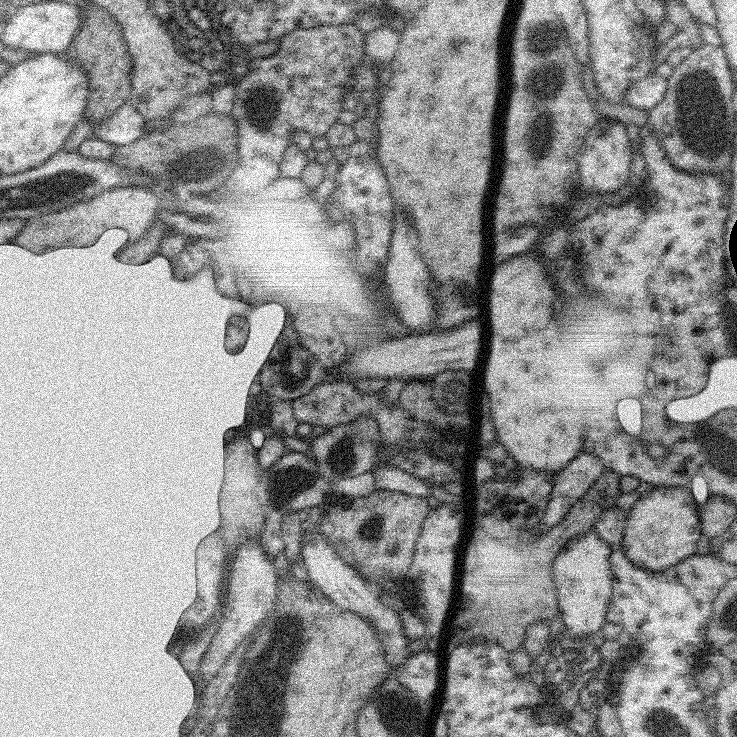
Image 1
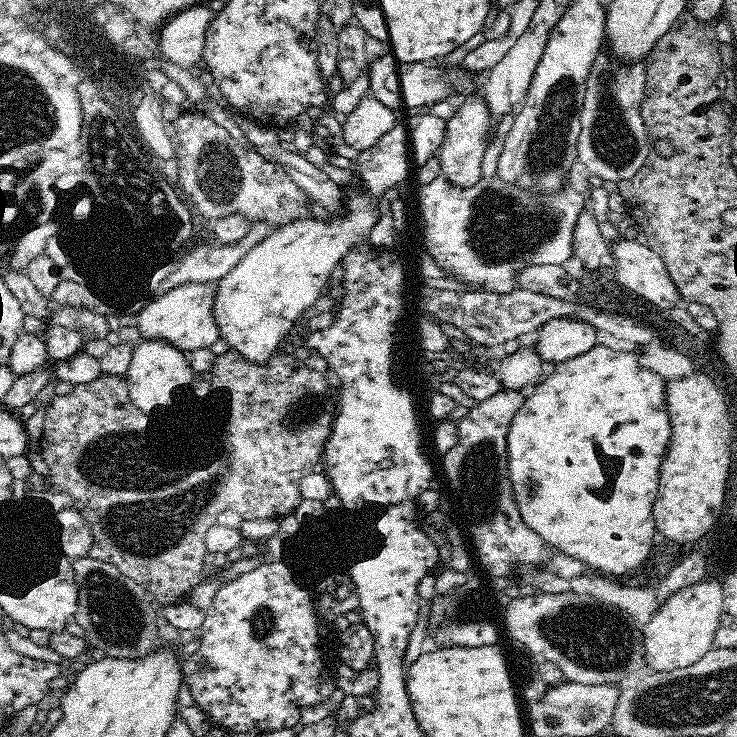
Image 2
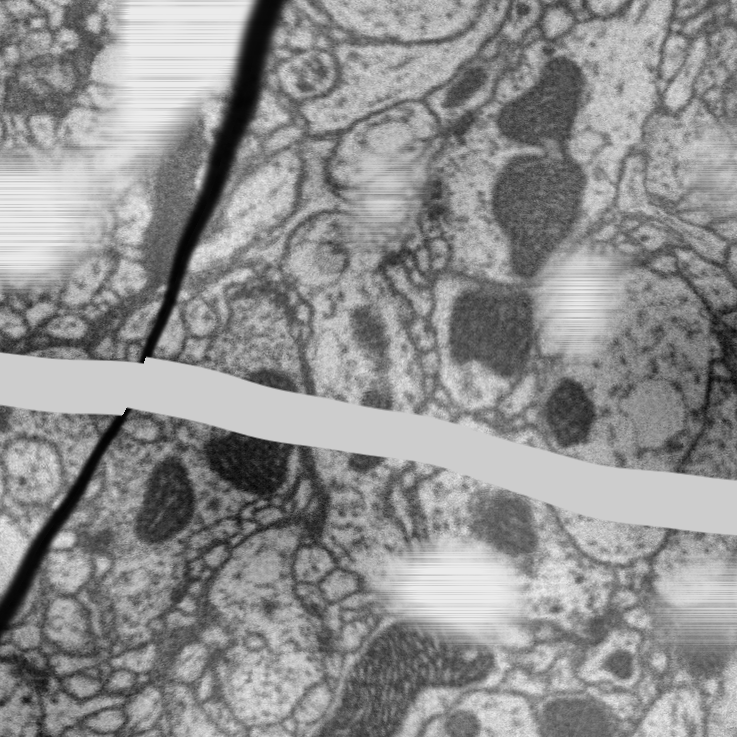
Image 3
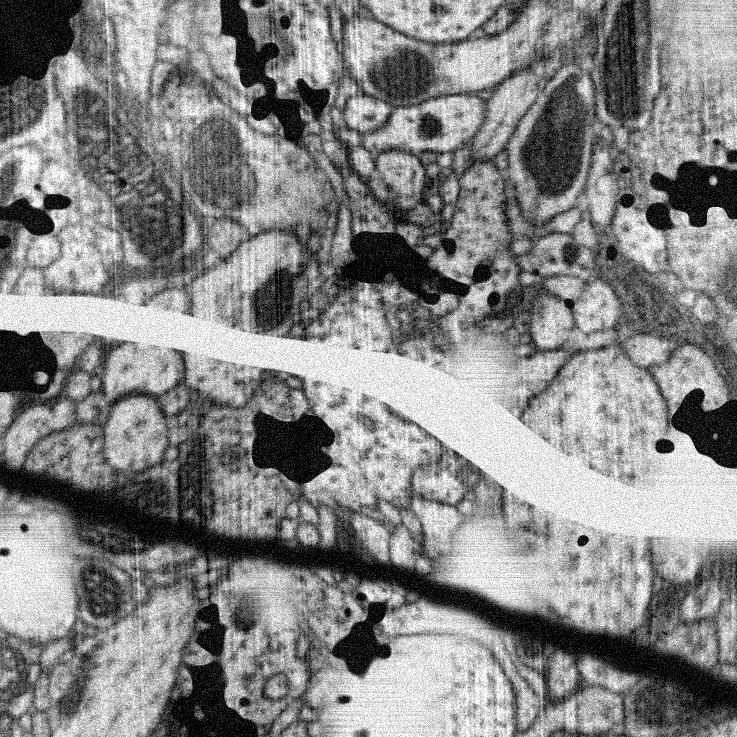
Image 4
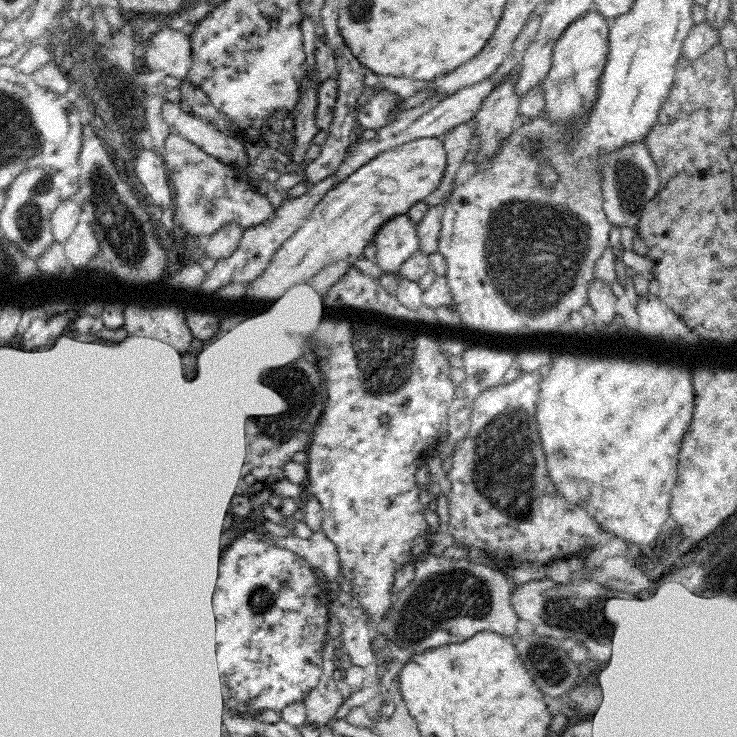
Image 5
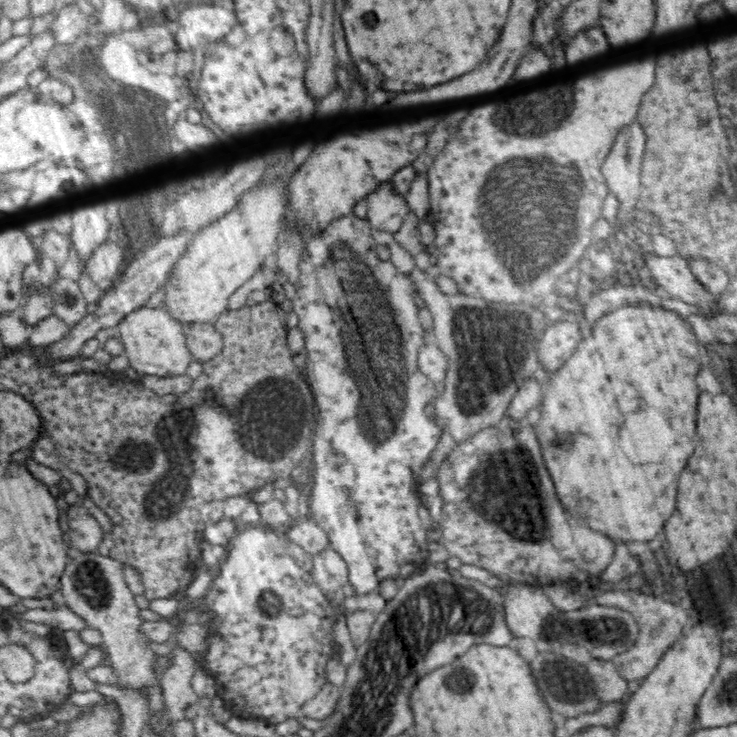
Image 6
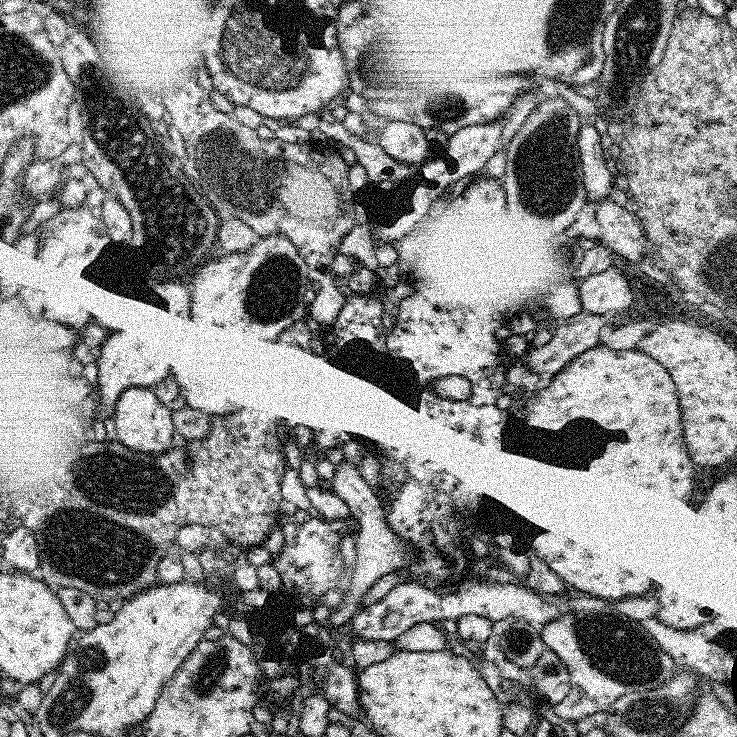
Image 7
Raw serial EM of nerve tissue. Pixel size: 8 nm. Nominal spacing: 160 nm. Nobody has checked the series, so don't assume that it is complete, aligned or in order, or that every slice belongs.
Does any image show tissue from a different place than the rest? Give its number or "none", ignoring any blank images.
1

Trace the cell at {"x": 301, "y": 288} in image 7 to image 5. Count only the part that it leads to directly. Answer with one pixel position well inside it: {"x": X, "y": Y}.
{"x": 307, "y": 266}

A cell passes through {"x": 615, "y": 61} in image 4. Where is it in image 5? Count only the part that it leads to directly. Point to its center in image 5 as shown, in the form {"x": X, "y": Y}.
{"x": 630, "y": 180}

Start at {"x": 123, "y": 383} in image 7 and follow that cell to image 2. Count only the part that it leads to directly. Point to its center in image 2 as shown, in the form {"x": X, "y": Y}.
{"x": 185, "y": 316}

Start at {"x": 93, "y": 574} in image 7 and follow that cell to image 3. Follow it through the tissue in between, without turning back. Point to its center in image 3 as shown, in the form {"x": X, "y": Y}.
{"x": 244, "y": 448}

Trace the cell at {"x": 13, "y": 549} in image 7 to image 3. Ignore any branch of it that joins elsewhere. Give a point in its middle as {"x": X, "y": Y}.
{"x": 69, "y": 570}

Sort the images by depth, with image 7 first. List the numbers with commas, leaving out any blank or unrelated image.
7, 4, 2, 5, 6, 3

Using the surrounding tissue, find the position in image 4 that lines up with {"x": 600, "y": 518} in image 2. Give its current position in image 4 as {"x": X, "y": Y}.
{"x": 600, "y": 571}

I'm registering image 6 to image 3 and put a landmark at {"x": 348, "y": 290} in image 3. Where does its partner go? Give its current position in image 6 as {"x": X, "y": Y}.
{"x": 351, "y": 319}

